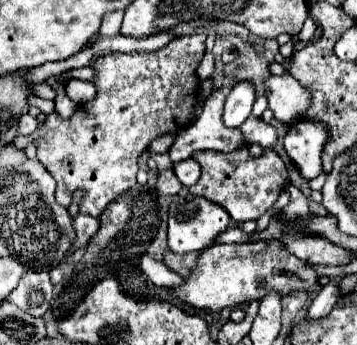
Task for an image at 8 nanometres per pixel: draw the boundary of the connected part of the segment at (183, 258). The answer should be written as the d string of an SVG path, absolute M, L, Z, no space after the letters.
M166 250L164 252L164 264L170 268L170 270L174 270L174 272L178 272L180 276L190 276L192 272L194 272L194 268L196 268L196 262L198 262L198 256L200 256L200 252L188 252L188 254L176 254L176 252L172 252L172 250Z

